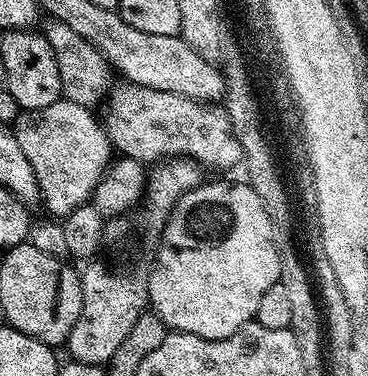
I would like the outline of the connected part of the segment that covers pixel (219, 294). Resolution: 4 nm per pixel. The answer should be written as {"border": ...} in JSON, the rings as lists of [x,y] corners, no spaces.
{"border":[[[204,181],[177,201],[163,235],[149,277],[149,307],[167,329],[193,333],[206,339],[224,339],[254,320],[261,293],[279,282],[277,248],[273,245],[272,226],[261,197],[246,181],[210,183]]]}

